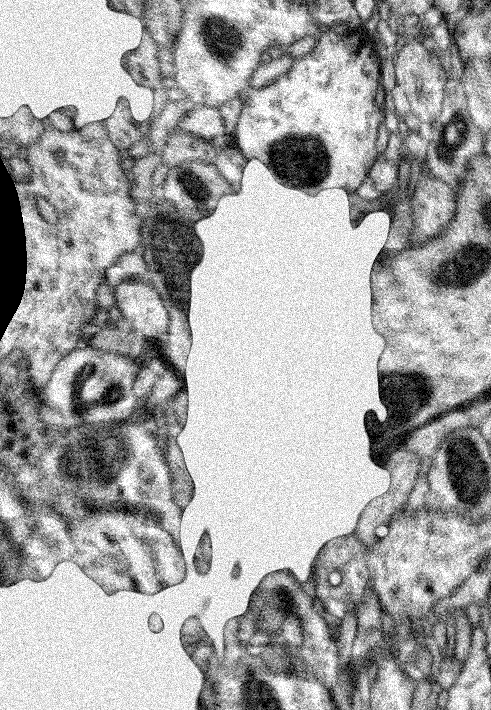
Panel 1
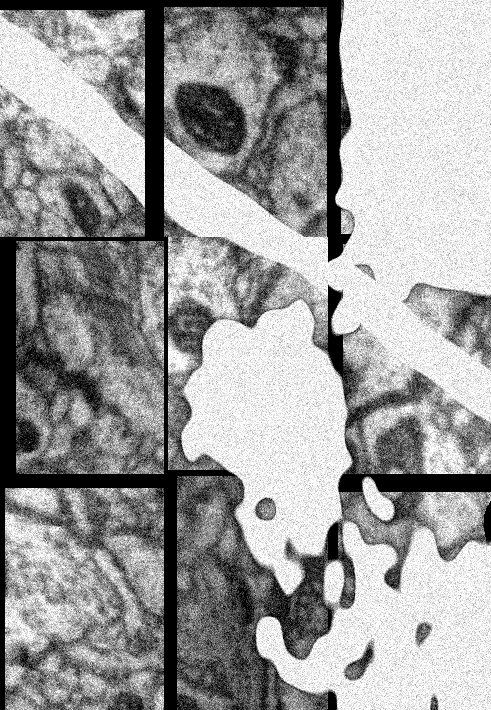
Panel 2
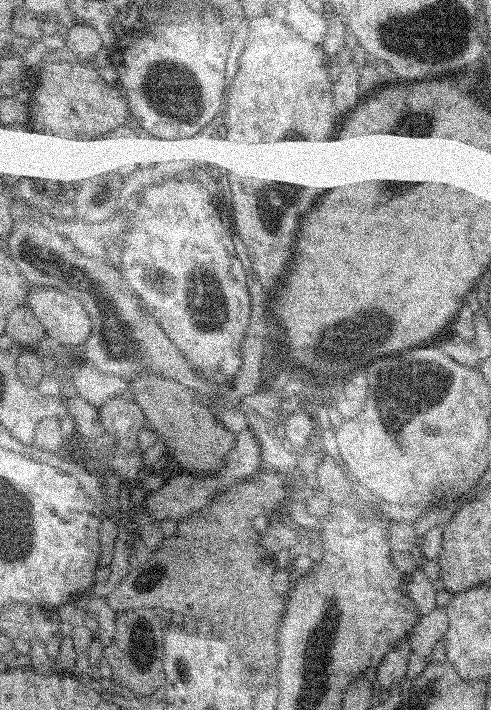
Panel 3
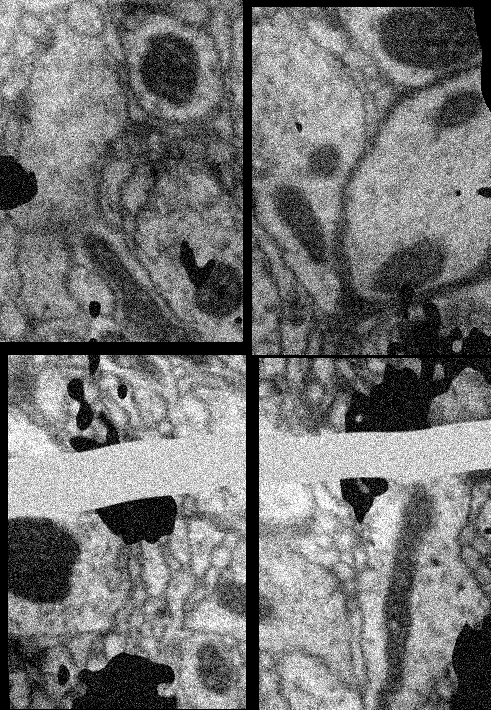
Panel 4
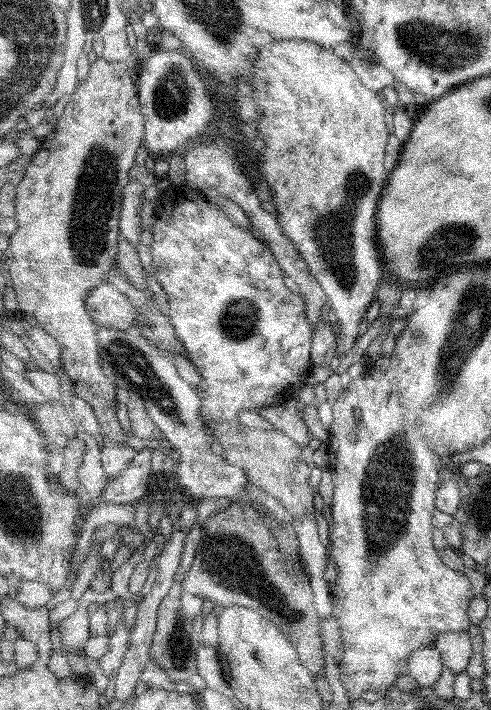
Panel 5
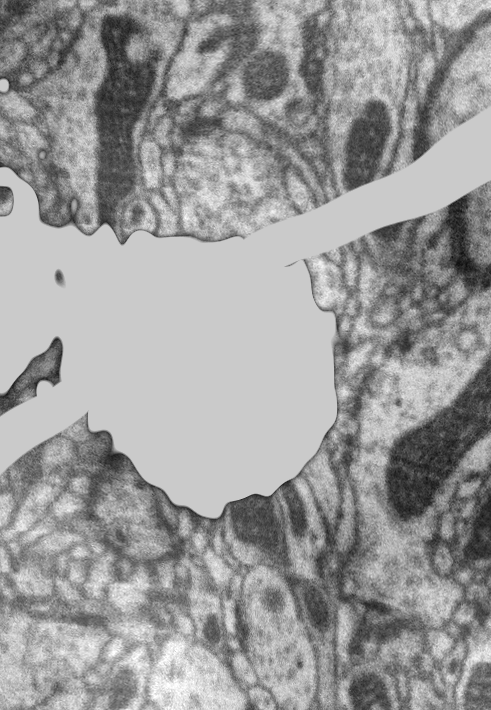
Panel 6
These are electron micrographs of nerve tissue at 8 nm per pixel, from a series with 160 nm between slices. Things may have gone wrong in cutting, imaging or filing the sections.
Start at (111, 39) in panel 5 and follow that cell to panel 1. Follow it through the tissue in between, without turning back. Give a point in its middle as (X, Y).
(207, 122)

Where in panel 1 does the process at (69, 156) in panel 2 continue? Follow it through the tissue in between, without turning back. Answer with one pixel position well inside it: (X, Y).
(186, 147)

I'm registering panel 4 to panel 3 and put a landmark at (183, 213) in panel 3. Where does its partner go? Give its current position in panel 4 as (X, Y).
(189, 189)

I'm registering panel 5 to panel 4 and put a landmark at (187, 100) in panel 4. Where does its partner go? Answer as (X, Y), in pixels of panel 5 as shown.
(197, 124)

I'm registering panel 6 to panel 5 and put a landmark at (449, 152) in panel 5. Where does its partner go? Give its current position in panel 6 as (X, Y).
(475, 91)

